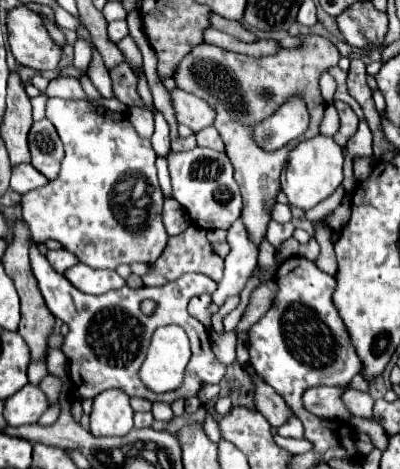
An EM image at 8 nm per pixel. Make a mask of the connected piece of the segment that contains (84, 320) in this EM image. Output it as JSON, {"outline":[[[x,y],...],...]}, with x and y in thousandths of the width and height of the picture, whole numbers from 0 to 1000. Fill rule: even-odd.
{"outline":[[[78,518],[73,527],[78,548],[78,578],[98,603],[103,629],[123,655],[123,663],[173,693],[173,710],[163,714],[158,753],[173,765],[173,808],[178,808],[178,842],[188,851],[218,851],[238,846],[268,829],[303,829],[323,846],[363,846],[373,855],[418,855],[428,859],[443,846],[488,846],[498,825],[513,817],[548,817],[563,800],[563,778],[553,778],[533,748],[528,748],[528,723],[508,689],[483,680],[468,667],[468,646],[488,629],[528,629],[543,616],[543,603],[528,599],[518,586],[473,582],[458,586],[428,603],[413,603],[403,612],[303,612],[283,616],[258,629],[213,629],[198,616],[188,616],[153,582],[143,582],[113,544],[98,539],[98,527]],[[363,638],[388,642],[383,672],[363,672],[353,663],[353,646]],[[403,693],[453,693],[478,727],[478,770],[468,774],[463,800],[458,800],[458,825],[423,834],[423,838],[383,838],[358,821],[348,808],[348,787],[368,761],[368,744],[378,731],[378,714]]]}

